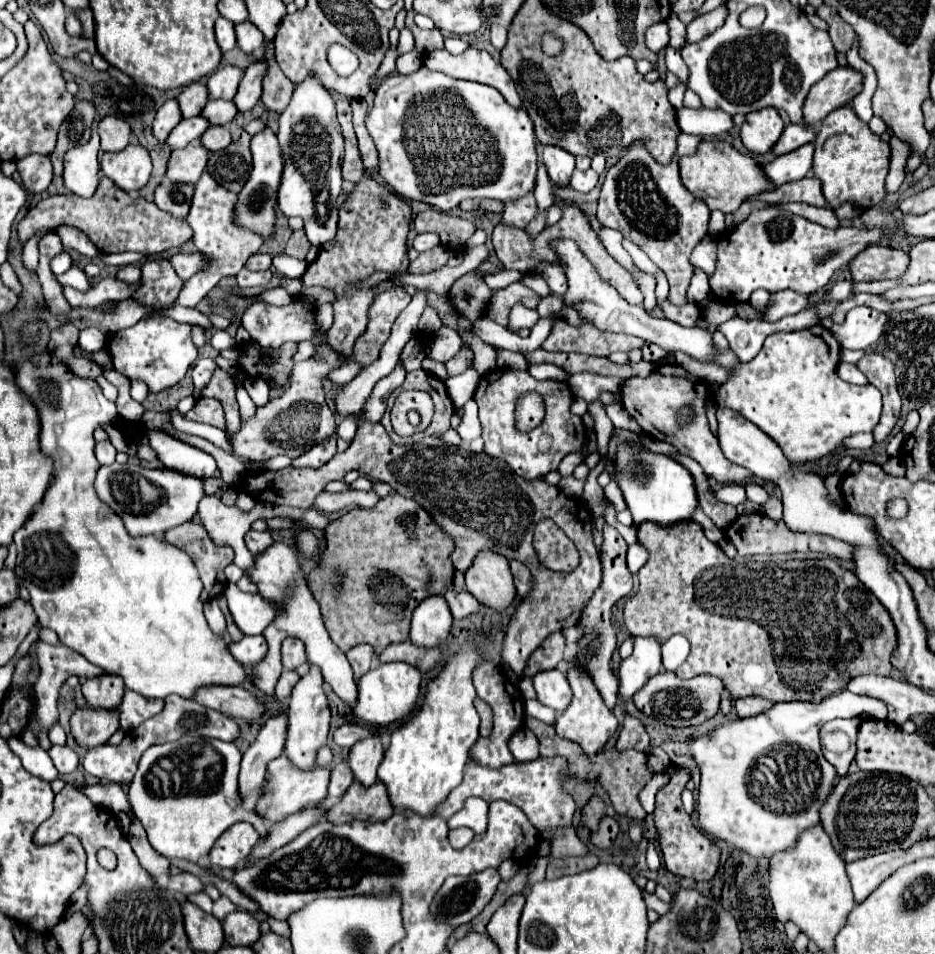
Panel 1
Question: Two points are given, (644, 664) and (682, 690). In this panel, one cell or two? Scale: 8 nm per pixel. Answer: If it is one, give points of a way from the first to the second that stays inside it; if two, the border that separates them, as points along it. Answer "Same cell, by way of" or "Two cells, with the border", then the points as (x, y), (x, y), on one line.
Two cells, with the border (633, 700), (633, 697), (644, 688), (645, 683), (651, 677), (662, 672), (662, 670)

